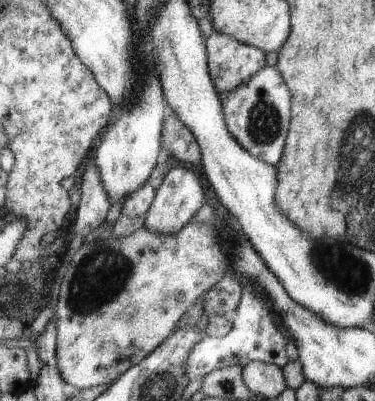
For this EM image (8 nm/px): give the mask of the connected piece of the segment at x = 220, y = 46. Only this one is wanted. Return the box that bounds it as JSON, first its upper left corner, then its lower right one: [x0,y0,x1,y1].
[207,29,268,96]

